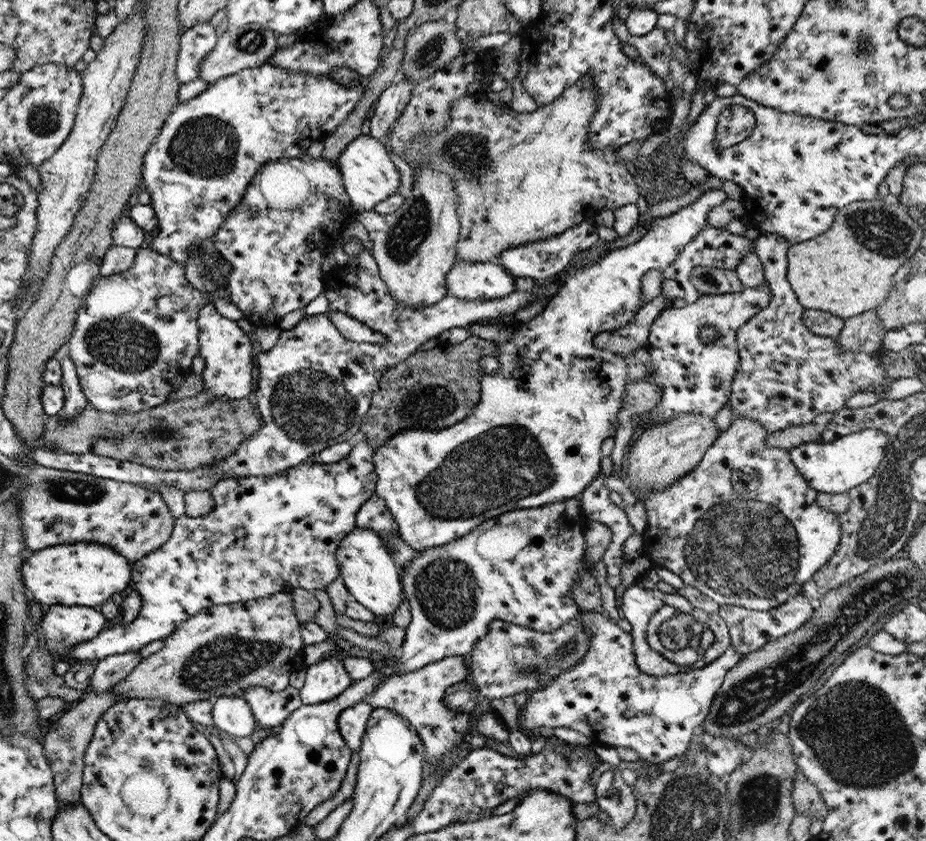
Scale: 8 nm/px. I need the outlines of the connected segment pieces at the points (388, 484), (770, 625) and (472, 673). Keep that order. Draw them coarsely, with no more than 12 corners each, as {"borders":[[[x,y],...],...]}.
{"borders":[[[727,195],[580,267],[495,344],[471,414],[375,449],[413,550],[579,496],[627,384],[641,312]],[[802,593],[754,611],[719,605],[730,646],[746,655],[797,630],[815,606]],[[579,614],[551,633],[495,619],[463,657],[489,701],[528,695],[578,663]]]}

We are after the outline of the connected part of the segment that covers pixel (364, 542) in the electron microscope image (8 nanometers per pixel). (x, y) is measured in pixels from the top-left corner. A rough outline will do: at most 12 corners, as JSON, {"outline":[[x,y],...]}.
{"outline":[[353,526],[337,545],[338,577],[379,620],[402,603],[379,535]]}

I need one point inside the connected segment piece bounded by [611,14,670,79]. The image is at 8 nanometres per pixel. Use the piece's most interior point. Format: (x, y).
(652, 50)

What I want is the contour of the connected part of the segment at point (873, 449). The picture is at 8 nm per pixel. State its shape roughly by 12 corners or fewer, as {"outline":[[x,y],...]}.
{"outline":[[861,430],[788,450],[816,493],[846,493],[875,474],[887,435]]}

